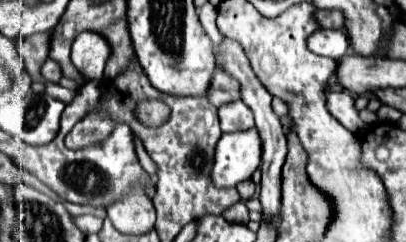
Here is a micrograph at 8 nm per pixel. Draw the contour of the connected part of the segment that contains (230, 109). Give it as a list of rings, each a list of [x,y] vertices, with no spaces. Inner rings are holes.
[[[243,101],[227,103],[219,107],[219,119],[221,119],[221,131],[245,131],[253,127],[253,115],[251,109]]]

